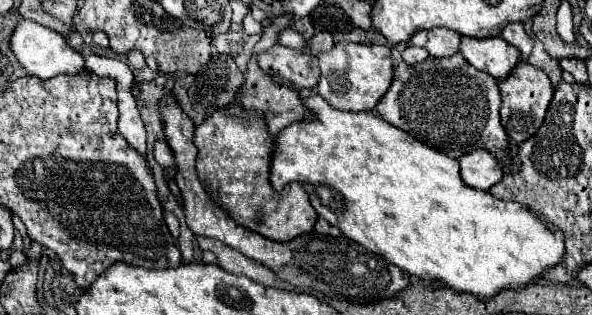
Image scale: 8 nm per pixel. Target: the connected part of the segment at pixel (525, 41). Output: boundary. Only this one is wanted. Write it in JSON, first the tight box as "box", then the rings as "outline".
{"box":[501,22,533,60],"outline":[[[513,22],[513,24],[507,24],[501,32],[501,38],[507,40],[511,46],[519,48],[521,52],[521,58],[527,60],[527,56],[531,54],[531,48],[533,48],[533,40],[527,36],[525,28],[521,22]]]}

